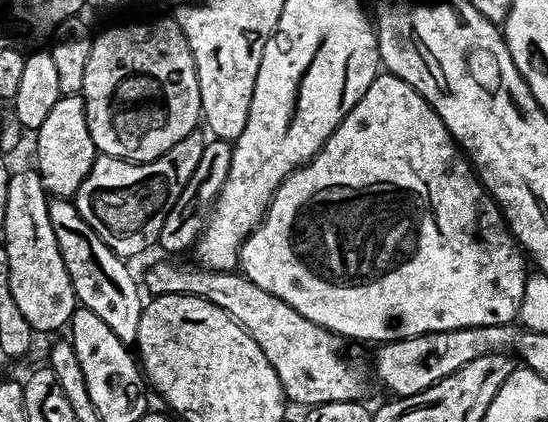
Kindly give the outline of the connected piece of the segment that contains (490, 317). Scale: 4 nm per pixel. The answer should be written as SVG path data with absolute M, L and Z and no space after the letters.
M387 71L379 74L372 82L372 86L368 86L368 90L364 90L360 102L356 102L356 106L352 106L352 110L346 115L344 122L340 122L340 126L336 126L336 130L330 135L328 142L324 142L324 146L310 159L310 162L296 169L275 190L272 202L266 211L266 217L258 225L257 230L251 232L248 239L242 243L240 253L241 271L249 280L256 282L256 286L260 286L260 290L268 290L268 294L276 294L276 298L288 302L288 306L292 306L292 310L304 314L304 318L324 326L330 332L338 333L343 338L351 336L354 340L378 340L377 342L403 340L404 338L412 338L420 334L432 334L433 332L443 332L444 330L460 330L461 328L475 328L476 326L500 326L501 324L515 323L519 319L521 299L524 298L525 282L528 277L526 264L528 268L527 257L524 255L518 241L515 240L514 235L511 234L510 227L507 226L505 218L502 217L502 209L490 197L490 193L483 188L482 182L478 179L470 161L466 159L462 149L454 143L454 139L450 136L450 131L444 126L444 122L440 122L440 114L436 114L436 110L432 110L432 106L428 106L426 99L420 94L416 94L416 90L412 90L412 86L408 86L408 82L404 82L404 78L396 78L391 72Z

